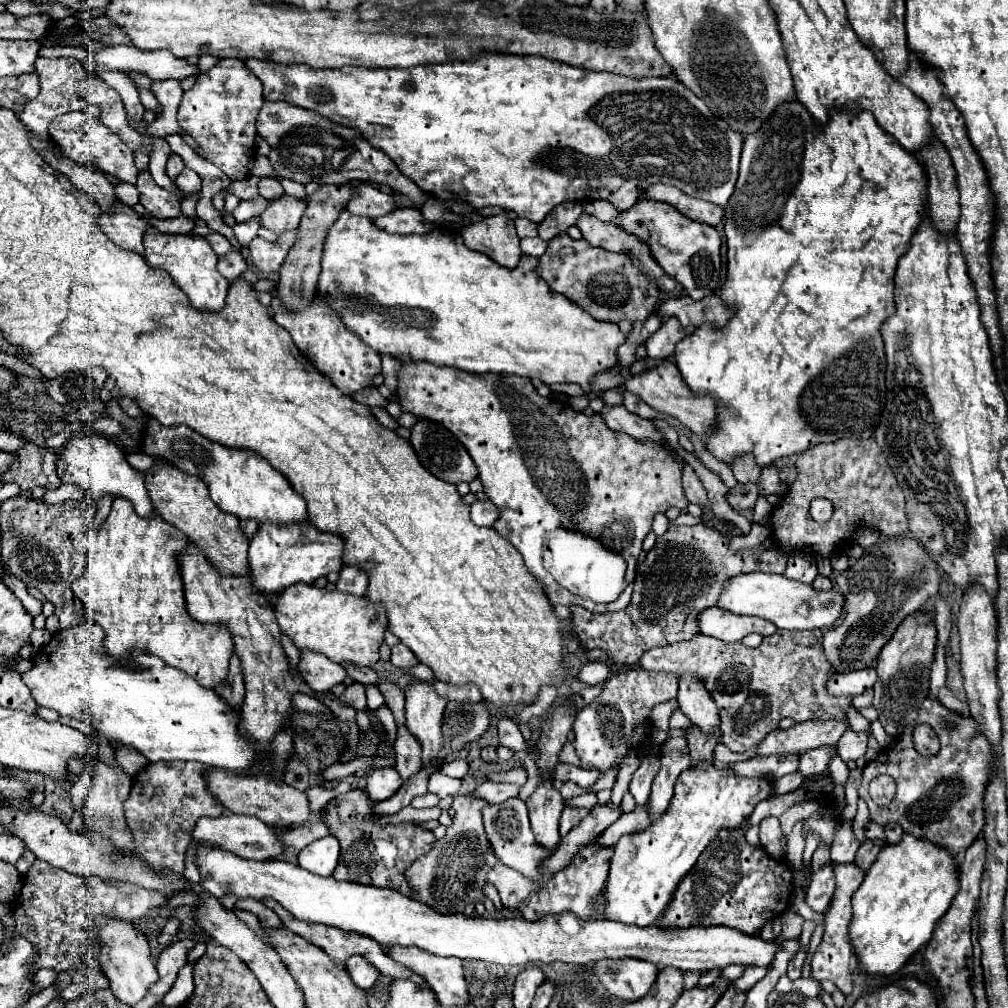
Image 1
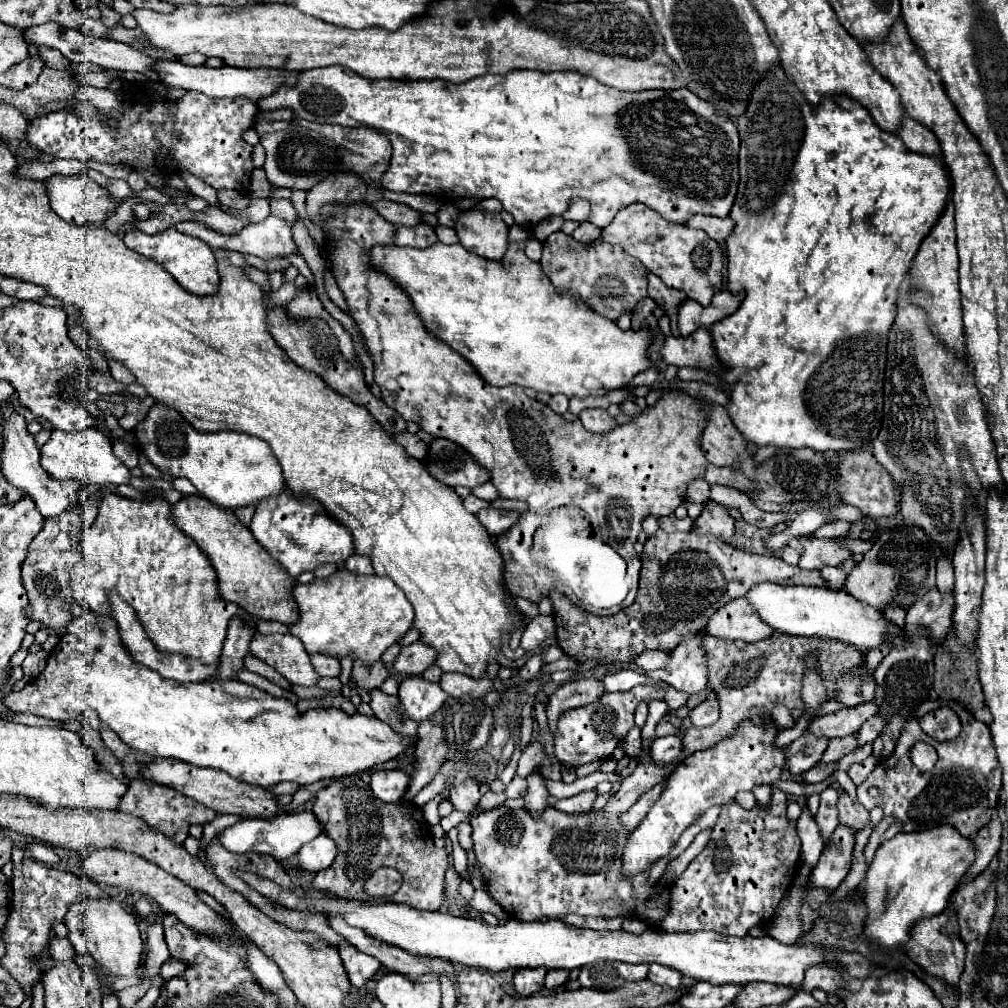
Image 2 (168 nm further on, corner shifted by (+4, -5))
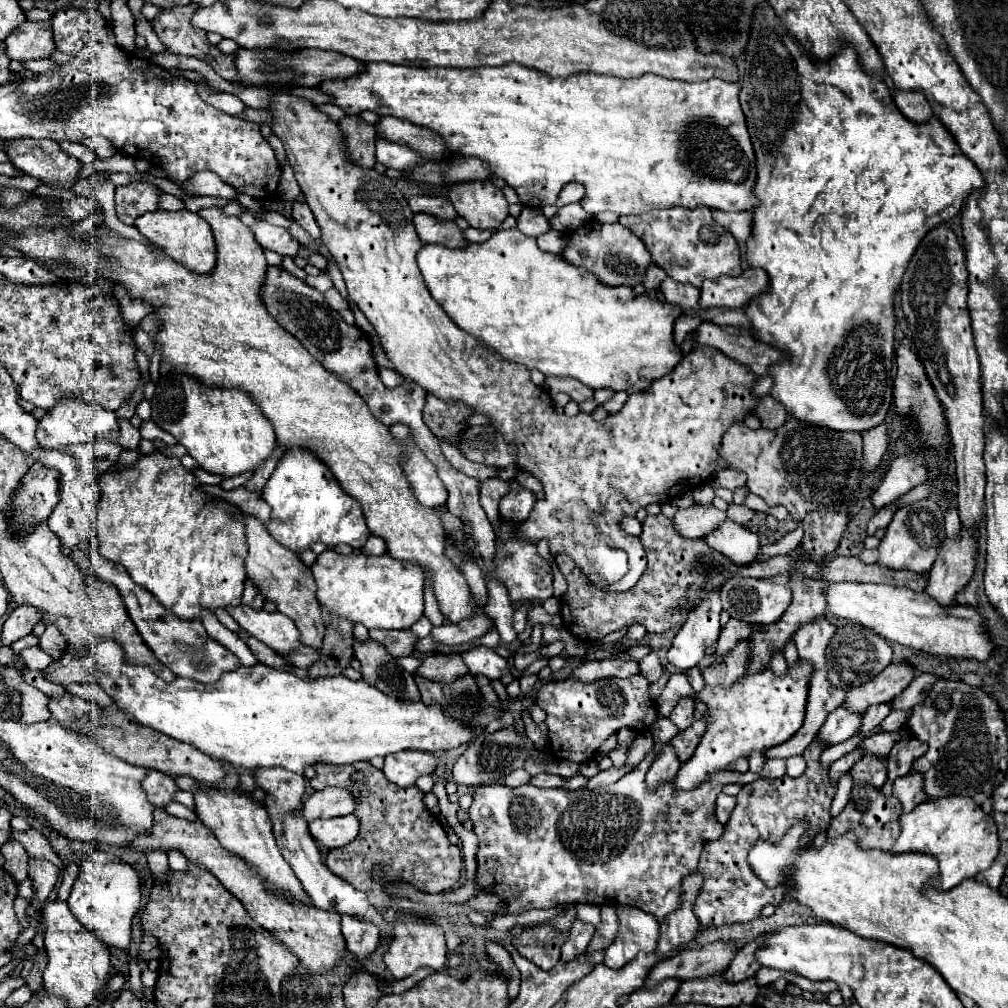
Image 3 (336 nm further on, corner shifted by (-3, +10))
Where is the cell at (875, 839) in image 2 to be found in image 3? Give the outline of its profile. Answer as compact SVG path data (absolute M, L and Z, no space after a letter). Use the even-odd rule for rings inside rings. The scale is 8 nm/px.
M910 774L894 780L894 796L902 804L904 814L912 812L920 802L926 800L926 796L922 796L922 780L918 780L918 776L910 776Z

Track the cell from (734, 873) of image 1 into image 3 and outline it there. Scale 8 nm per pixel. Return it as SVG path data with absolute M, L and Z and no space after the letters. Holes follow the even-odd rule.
M816 740L804 750L808 768L800 778L758 778L756 782L742 786L736 796L736 808L730 820L724 824L724 834L718 840L706 842L700 856L696 872L704 878L704 884L694 900L694 914L702 926L720 928L736 922L752 922L760 916L762 906L778 906L784 900L782 884L768 888L752 872L748 864L748 852L756 840L770 840L776 844L792 826L800 822L808 822L810 828L802 838L806 842L812 840L820 828L828 826L830 802L834 798L836 786L830 782L828 770L820 766L822 750L822 744L818 744Z

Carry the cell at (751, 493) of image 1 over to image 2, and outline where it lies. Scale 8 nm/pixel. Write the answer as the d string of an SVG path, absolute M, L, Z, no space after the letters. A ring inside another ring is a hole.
M709 501L709 505L703 509L703 513L695 519L693 531L697 535L715 535L717 539L723 539L725 543L733 537L733 519L727 513L727 507Z

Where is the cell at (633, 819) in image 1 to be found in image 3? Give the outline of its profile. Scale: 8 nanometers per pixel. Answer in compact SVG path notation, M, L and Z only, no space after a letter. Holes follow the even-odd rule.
M666 748L666 752L662 752L662 756L658 756L652 762L652 766L646 774L648 790L656 790L658 786L664 786L664 784L672 782L678 768L680 768L680 760L674 756L674 752L670 752L670 748Z

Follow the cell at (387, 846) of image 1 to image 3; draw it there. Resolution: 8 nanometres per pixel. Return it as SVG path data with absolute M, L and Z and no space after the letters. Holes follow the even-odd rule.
M358 762L358 764L346 764L346 766L318 764L316 776L310 780L310 784L312 784L314 790L322 790L322 788L328 788L328 786L340 786L344 790L350 790L350 794L354 794L354 798L356 798L354 816L360 820L358 838L354 838L350 844L346 844L342 848L330 850L328 856L326 856L326 866L336 876L350 882L354 888L366 892L370 904L374 904L376 908L382 908L382 910L392 906L394 898L398 898L398 896L388 894L388 890L386 890L386 886L392 884L392 882L406 882L406 884L412 884L420 892L432 892L432 894L448 892L458 884L460 872L462 872L460 846L454 846L454 844L448 842L448 834L442 828L440 820L424 806L424 802L422 802L424 792L420 788L416 788L416 786L410 786L410 788L394 786L392 782L388 782L384 778L384 774L380 770L372 768L370 762ZM376 864L386 866L386 878L382 882L376 882L370 876L372 866L376 866Z

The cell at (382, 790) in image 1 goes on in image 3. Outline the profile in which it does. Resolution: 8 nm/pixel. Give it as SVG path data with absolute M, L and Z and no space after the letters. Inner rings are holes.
M406 750L406 752L396 752L386 756L382 772L392 784L400 788L408 788L408 786L414 786L418 776L432 774L436 764L438 764L438 758L430 752Z

